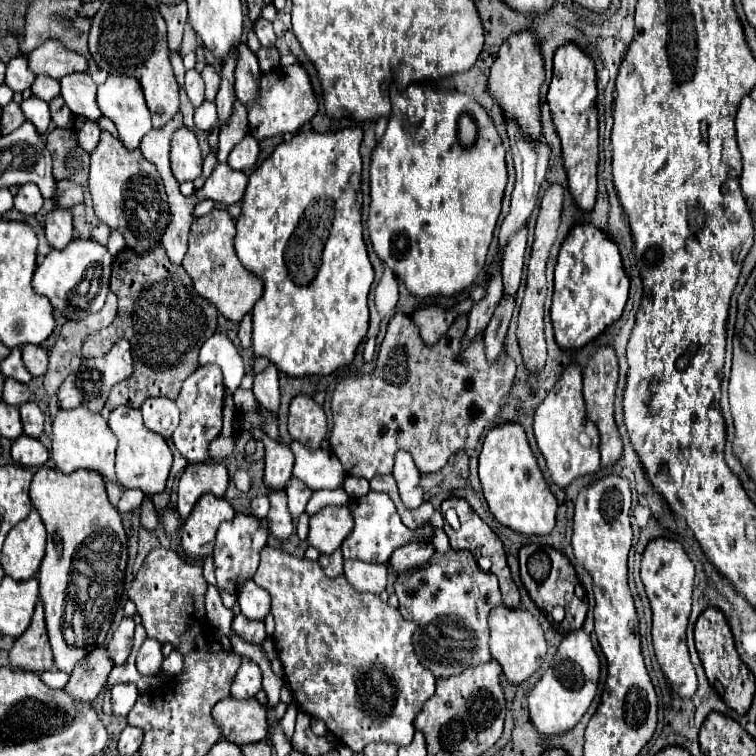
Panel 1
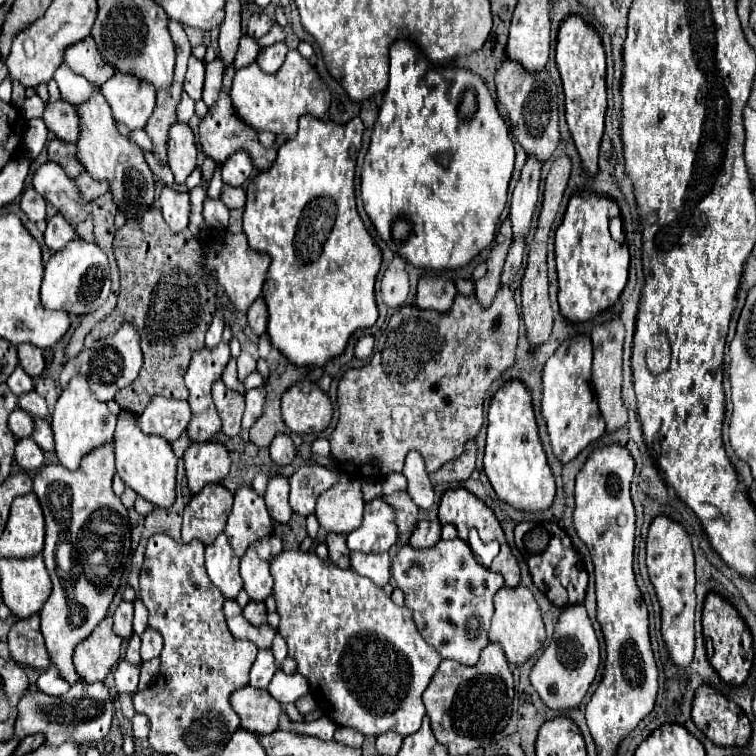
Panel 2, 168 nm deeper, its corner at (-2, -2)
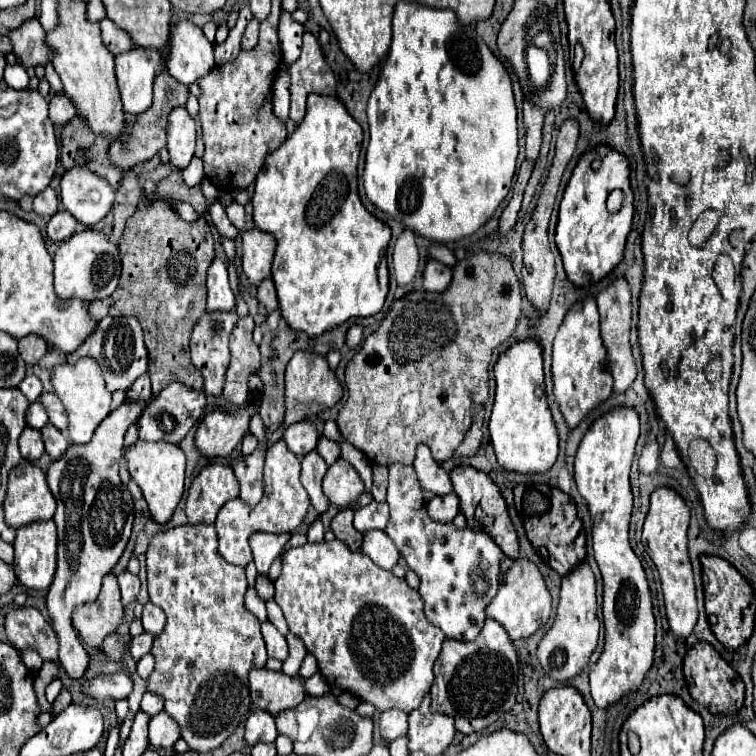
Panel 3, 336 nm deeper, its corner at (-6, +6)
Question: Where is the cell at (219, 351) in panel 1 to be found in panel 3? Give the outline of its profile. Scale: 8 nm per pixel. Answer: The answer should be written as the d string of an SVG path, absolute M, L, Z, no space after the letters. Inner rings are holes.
M215 257L207 271L207 289L209 289L209 299L207 299L207 311L231 311L235 307L235 297L229 287L227 279L227 267L221 257Z

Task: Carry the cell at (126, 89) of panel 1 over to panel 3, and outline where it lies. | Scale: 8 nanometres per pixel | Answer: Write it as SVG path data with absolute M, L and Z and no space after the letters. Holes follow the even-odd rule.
M133 47L115 57L115 75L125 113L141 115L151 105L153 81L161 61L161 53L143 47Z

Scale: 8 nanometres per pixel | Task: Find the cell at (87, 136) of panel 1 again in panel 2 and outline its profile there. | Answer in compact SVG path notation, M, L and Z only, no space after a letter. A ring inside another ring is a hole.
M61 99L57 103L49 103L45 107L43 121L45 121L47 129L51 133L55 133L57 139L67 141L67 143L75 143L77 141L79 117L75 117L75 109L67 101Z

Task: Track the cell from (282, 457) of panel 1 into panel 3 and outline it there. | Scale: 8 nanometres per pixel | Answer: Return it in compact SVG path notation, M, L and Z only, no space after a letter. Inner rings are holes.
M299 421L299 423L293 423L291 427L285 429L283 433L283 441L287 443L289 451L293 451L295 455L303 457L307 455L309 451L315 449L317 445L317 429L309 423L309 421Z

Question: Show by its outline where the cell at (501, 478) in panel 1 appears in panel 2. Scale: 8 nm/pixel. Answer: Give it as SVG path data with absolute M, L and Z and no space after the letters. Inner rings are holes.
M509 379L491 397L487 415L487 445L483 471L487 473L499 499L511 503L517 509L543 511L553 503L555 479L539 439L531 393L521 379Z

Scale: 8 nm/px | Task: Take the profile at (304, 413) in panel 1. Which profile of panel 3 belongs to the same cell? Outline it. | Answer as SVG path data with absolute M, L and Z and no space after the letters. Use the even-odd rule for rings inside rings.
M299 351L293 355L285 371L285 425L293 425L311 419L325 409L331 409L343 395L335 373L329 369L327 359L309 351Z

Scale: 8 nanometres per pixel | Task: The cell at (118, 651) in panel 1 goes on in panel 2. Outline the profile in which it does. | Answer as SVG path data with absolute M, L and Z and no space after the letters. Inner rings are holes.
M121 601L113 619L115 619L115 625L113 625L115 633L119 633L121 639L129 639L133 635L133 629L131 629L131 625L133 625L133 603Z

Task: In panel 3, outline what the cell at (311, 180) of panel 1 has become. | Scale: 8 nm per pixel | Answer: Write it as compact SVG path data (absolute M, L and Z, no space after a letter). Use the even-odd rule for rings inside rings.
M311 93L305 119L279 149L267 155L265 167L255 179L255 193L251 199L253 221L257 229L271 233L277 239L271 277L277 289L281 317L291 329L305 331L309 337L319 337L351 317L371 317L379 313L387 297L389 273L385 251L391 229L375 219L359 201L357 159L361 141L361 125L347 113L337 97Z

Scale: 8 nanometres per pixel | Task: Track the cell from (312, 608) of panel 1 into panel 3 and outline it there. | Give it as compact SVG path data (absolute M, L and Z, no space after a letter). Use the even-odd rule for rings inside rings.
M333 539L329 543L321 541L321 543L307 543L303 547L291 547L283 553L283 569L279 579L275 581L275 601L277 605L283 609L289 631L293 635L297 635L307 651L311 655L315 655L317 665L319 665L319 673L325 677L325 681L331 687L339 687L345 693L351 693L353 697L371 703L377 711L389 711L389 709L401 709L405 713L411 713L413 709L417 709L423 701L423 697L429 693L431 685L433 685L433 665L441 653L441 643L443 643L443 633L439 631L439 627L431 625L425 615L423 615L423 599L415 589L409 589L405 579L397 579L391 571L385 571L381 567L377 567L367 555L363 555L361 551L349 551L341 541Z

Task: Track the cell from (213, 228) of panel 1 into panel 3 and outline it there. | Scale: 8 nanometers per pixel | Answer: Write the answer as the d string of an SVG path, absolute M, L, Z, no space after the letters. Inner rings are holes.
M249 229L243 233L243 255L241 267L249 285L259 285L271 275L271 263L275 253L275 239L259 229Z

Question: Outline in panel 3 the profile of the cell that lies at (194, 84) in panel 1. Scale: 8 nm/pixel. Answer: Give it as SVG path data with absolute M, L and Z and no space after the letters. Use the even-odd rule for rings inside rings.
M189 21L175 23L171 29L169 51L165 55L167 71L183 85L197 83L215 67L213 45L203 31Z

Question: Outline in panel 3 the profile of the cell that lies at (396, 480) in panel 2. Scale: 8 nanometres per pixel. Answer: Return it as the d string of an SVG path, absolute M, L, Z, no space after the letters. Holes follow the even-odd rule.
M391 465L389 467L389 487L387 487L387 505L391 511L389 523L385 527L385 533L391 537L395 547L399 549L401 557L405 559L407 567L417 573L419 577L419 595L425 601L425 617L435 623L443 631L447 639L457 639L457 641L475 641L475 637L481 633L483 623L485 623L485 609L499 591L501 585L501 569L499 561L505 557L503 551L495 545L495 541L481 529L475 527L465 527L465 529L455 529L453 523L435 523L429 519L423 503L423 489L415 477L413 467L405 465Z

